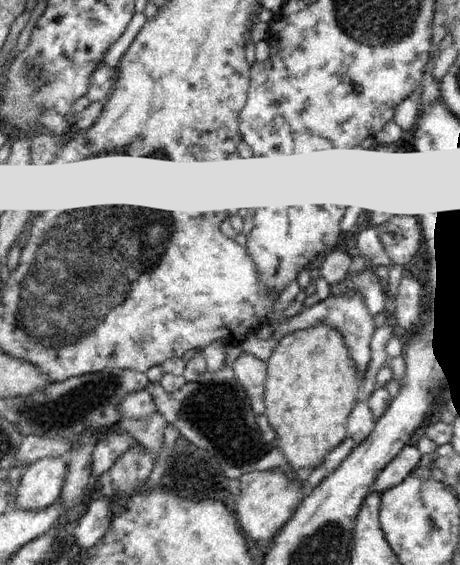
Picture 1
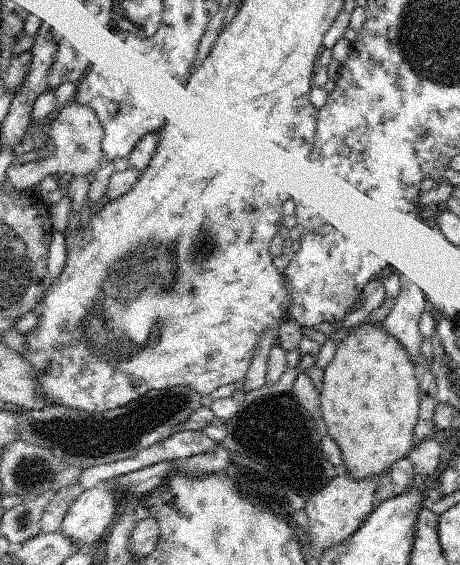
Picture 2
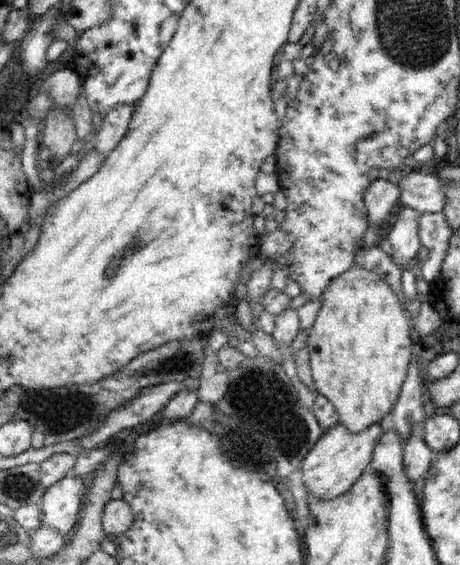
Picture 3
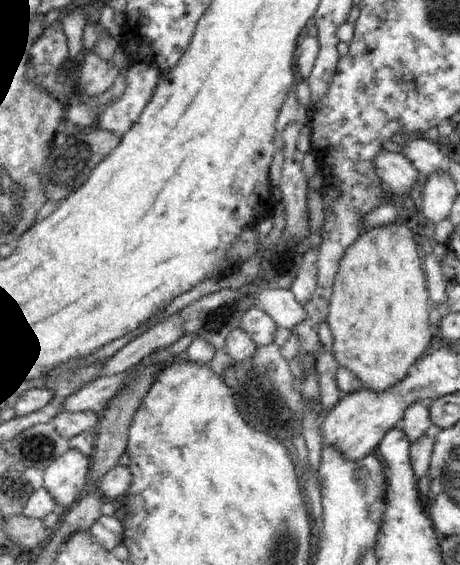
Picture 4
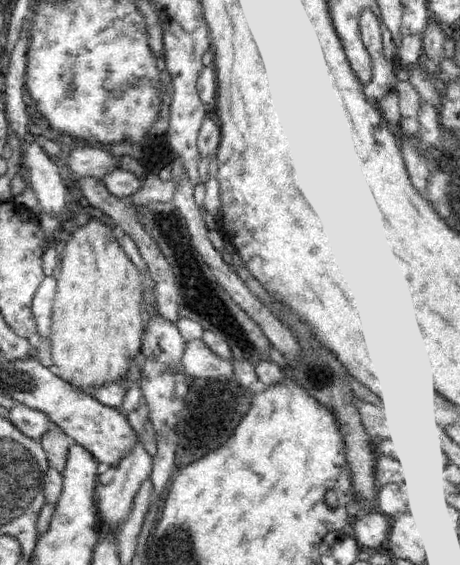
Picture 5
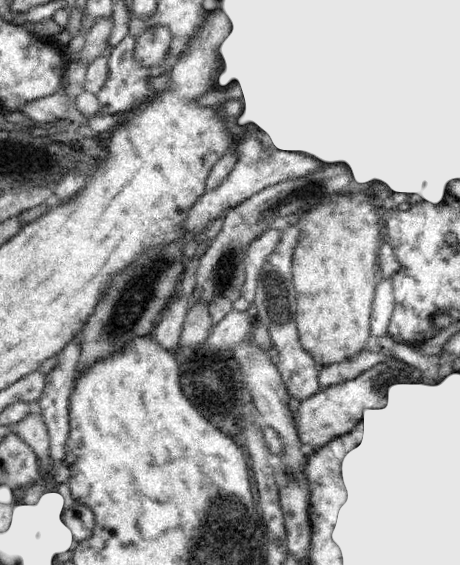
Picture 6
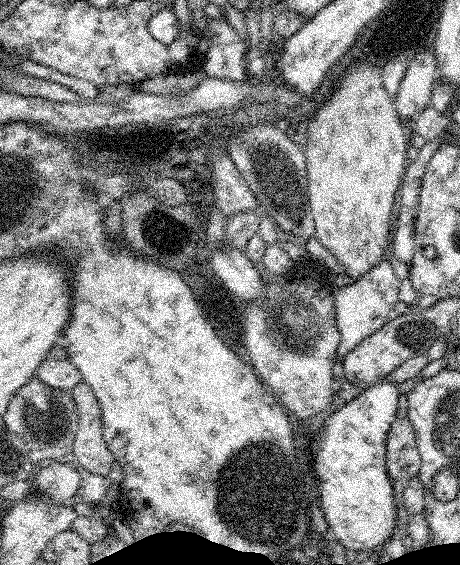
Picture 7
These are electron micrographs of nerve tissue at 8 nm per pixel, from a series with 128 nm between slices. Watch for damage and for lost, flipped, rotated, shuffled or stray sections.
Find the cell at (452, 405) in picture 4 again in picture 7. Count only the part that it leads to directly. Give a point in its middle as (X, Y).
(349, 453)

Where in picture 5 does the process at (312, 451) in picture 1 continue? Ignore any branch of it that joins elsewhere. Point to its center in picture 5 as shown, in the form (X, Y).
(95, 324)

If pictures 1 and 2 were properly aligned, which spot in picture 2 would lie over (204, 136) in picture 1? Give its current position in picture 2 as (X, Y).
(251, 200)

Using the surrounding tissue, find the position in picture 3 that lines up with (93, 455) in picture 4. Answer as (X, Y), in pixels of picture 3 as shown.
(83, 493)

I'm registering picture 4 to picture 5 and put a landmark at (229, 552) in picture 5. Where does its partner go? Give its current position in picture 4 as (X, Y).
(231, 520)

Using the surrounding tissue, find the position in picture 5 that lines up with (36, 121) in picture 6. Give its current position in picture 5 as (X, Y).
(454, 146)

